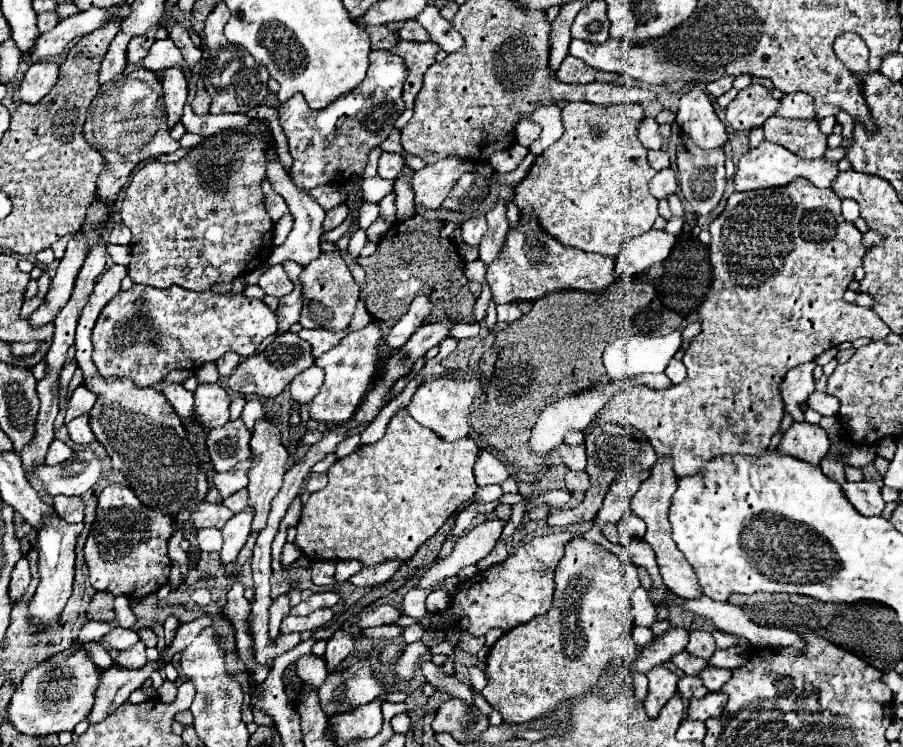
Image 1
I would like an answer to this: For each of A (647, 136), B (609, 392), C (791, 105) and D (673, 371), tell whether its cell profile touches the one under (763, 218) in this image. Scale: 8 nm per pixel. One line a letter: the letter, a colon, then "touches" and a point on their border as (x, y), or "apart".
A: apart
B: touches (604, 405)
C: apart
D: touches (685, 376)

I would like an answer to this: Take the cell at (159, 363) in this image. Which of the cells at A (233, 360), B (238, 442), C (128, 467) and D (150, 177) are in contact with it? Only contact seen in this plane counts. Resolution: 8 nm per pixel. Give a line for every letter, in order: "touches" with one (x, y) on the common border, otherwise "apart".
A: touches (228, 351)
B: apart
C: touches (95, 364)
D: touches (171, 285)

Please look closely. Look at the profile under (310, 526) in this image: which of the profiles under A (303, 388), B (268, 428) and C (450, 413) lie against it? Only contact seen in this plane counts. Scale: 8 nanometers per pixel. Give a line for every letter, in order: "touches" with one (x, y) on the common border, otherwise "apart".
A: apart
B: apart
C: touches (432, 429)

